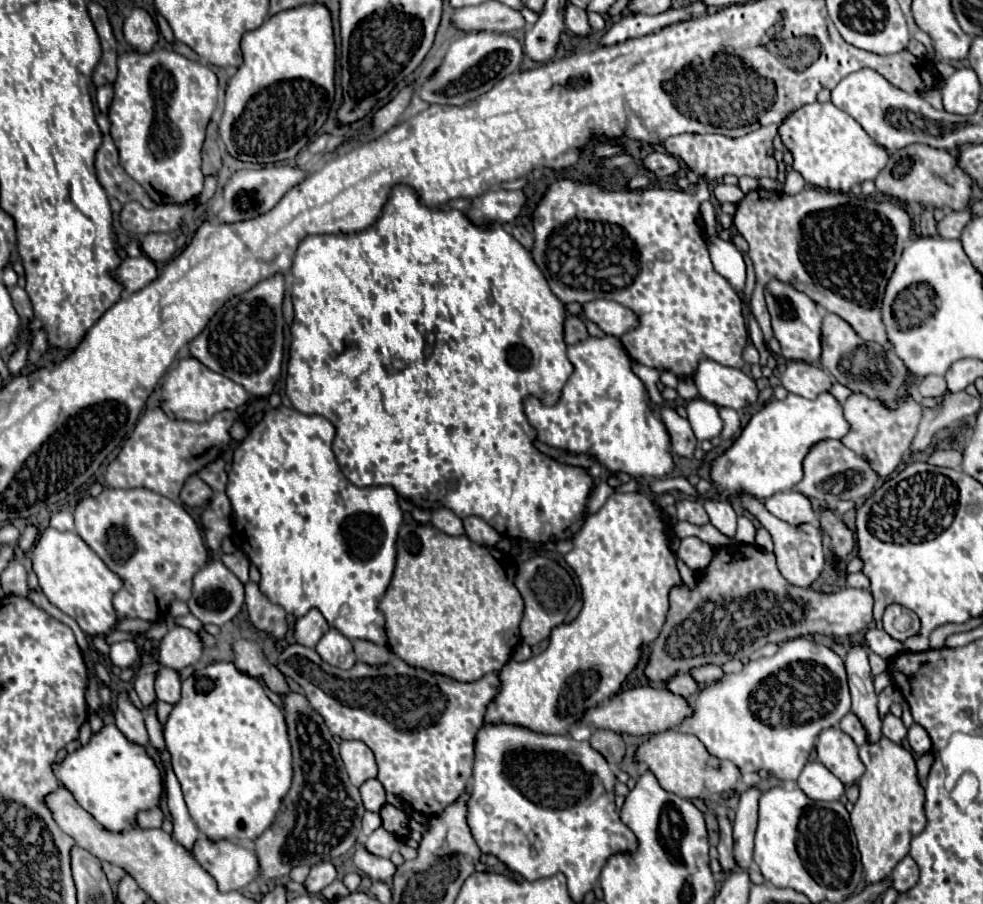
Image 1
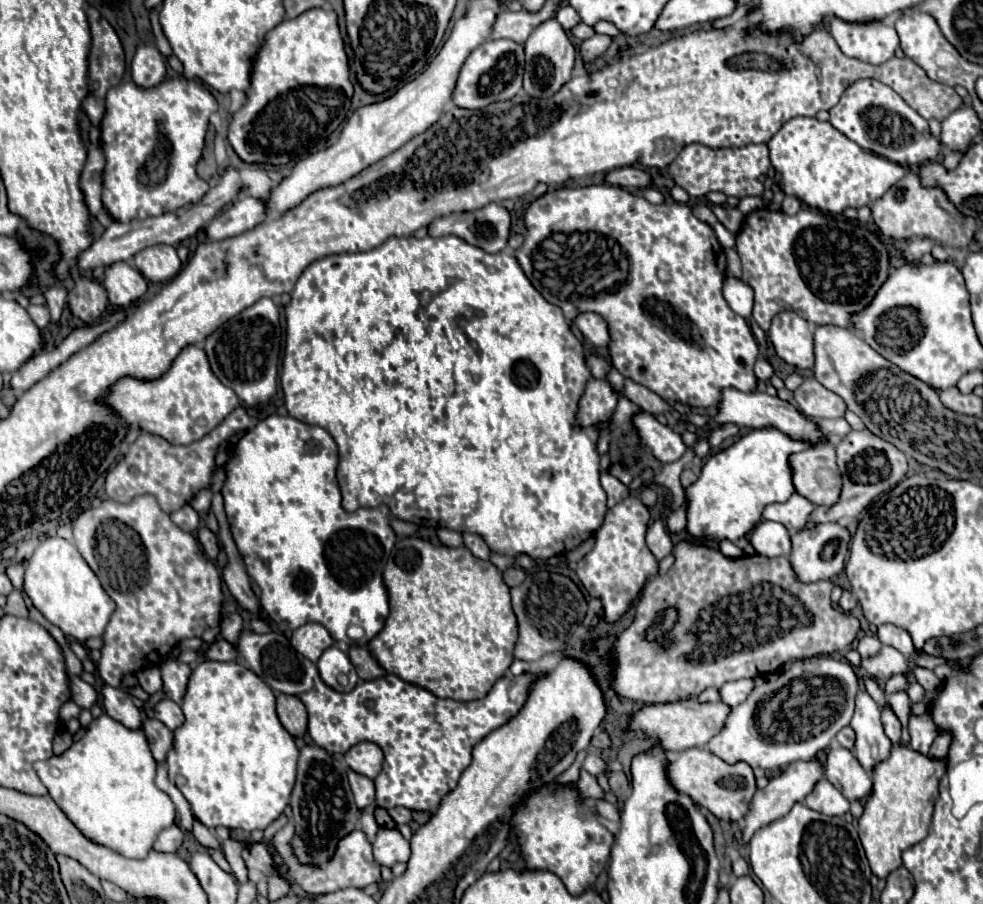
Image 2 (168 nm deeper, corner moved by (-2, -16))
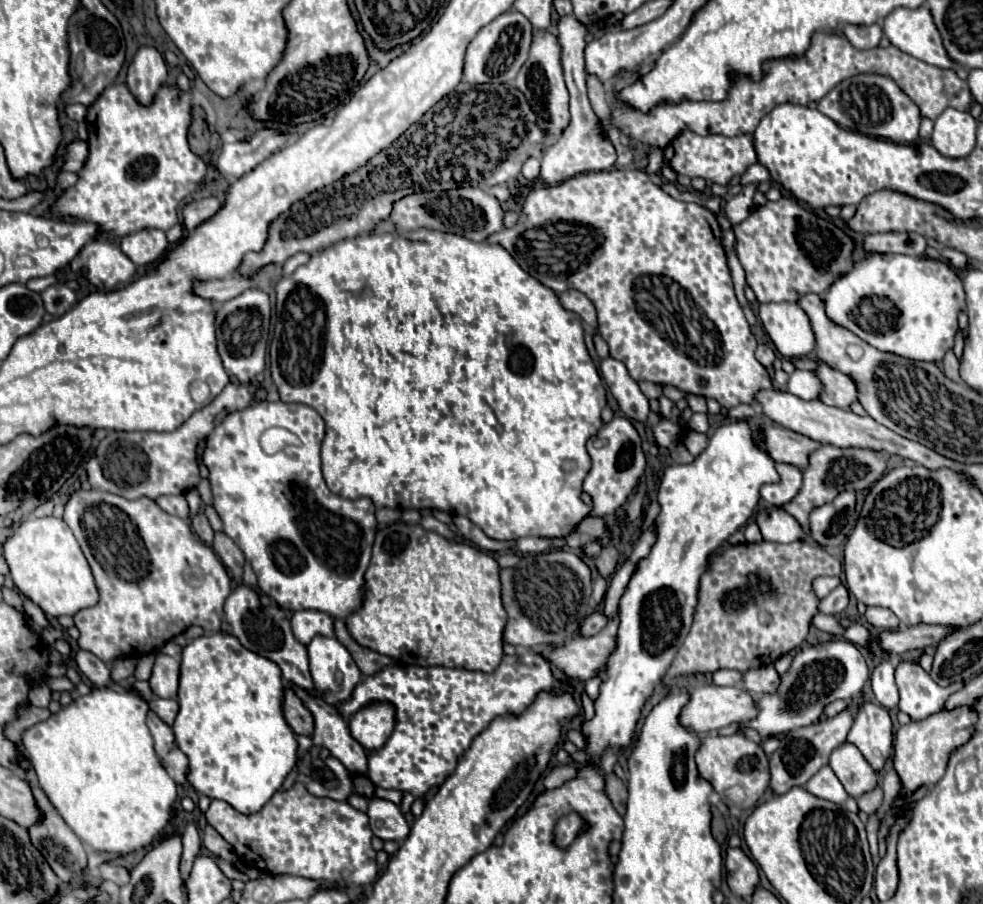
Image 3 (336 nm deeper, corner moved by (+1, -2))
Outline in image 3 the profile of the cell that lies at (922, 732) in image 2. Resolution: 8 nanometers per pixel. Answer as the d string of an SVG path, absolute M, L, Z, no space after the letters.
M908 662L896 664L896 684L900 690L898 708L906 712L914 722L926 720L928 716L940 712L948 696L964 685L960 681L948 687L938 686L920 664Z

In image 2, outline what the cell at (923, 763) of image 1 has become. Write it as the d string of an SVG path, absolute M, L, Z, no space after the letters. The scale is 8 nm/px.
M939 732L939 736L937 736L937 738L933 740L933 744L931 744L929 756L931 756L931 758L945 758L945 756L947 756L947 750L949 750L949 744L951 744L949 732Z

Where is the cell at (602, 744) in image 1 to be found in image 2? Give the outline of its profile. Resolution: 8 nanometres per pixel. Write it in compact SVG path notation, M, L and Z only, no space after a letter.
M611 772L611 774L607 774L607 778L609 778L611 792L617 796L617 802L623 804L627 794L629 794L629 780L627 780L627 776L623 772Z

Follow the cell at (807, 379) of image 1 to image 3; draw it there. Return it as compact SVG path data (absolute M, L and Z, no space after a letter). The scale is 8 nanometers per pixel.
M818 362L818 368L814 370L814 374L822 382L820 400L824 404L846 410L856 400L856 386L850 376L846 376L826 364L820 364L820 362Z

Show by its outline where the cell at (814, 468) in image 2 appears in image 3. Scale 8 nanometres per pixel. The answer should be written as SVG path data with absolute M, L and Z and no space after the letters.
M766 426L766 452L774 458L774 462L792 464L800 470L806 470L810 464L810 454L818 450L822 444L806 438L798 432L786 430L782 426Z

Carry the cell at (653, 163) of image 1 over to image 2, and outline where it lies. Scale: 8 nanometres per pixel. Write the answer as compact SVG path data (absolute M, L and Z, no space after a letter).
M633 166L611 170L605 174L603 180L607 184L619 184L623 188L647 188L651 184L651 176L639 168L633 168Z

